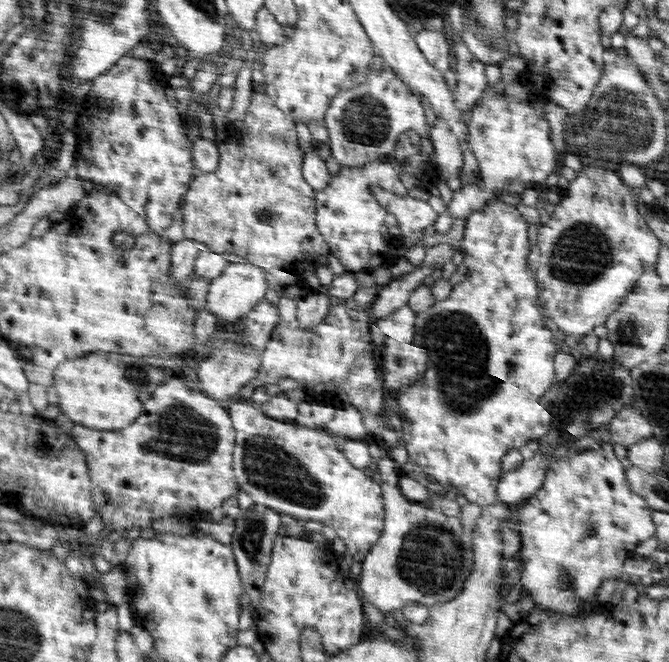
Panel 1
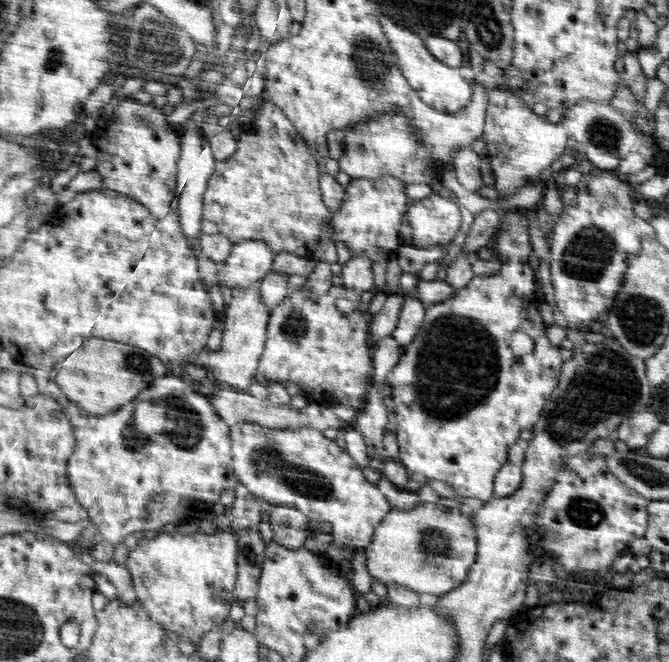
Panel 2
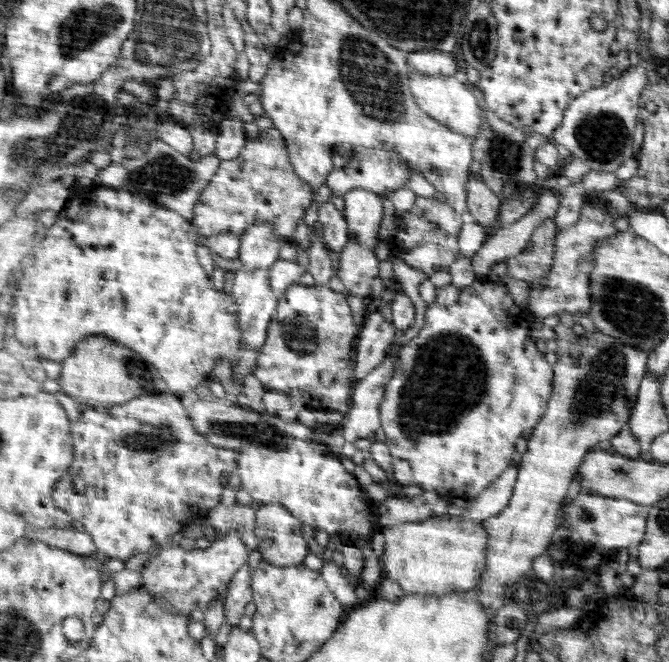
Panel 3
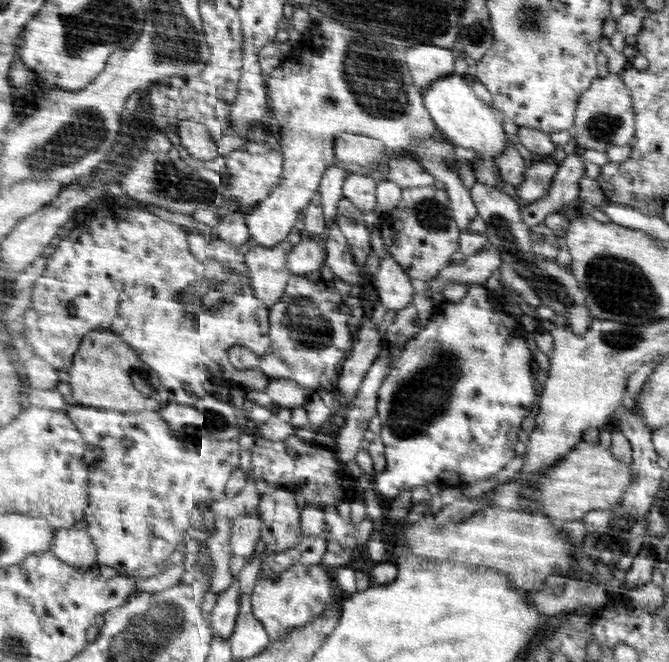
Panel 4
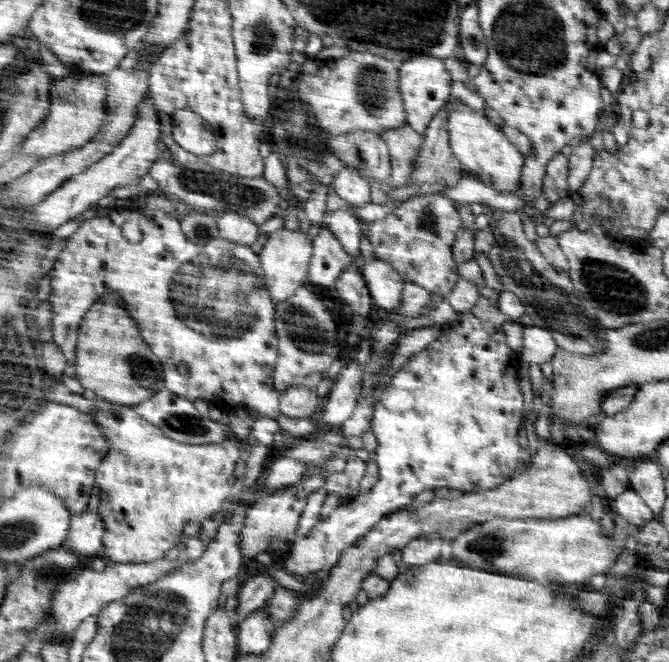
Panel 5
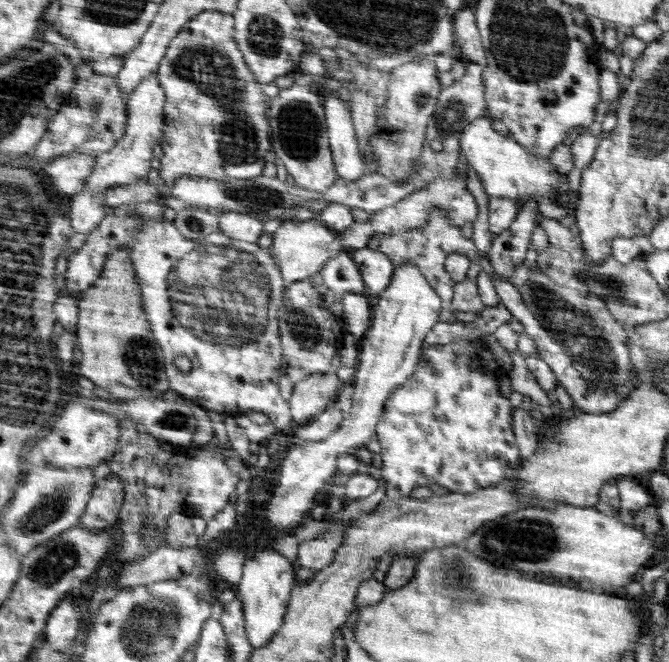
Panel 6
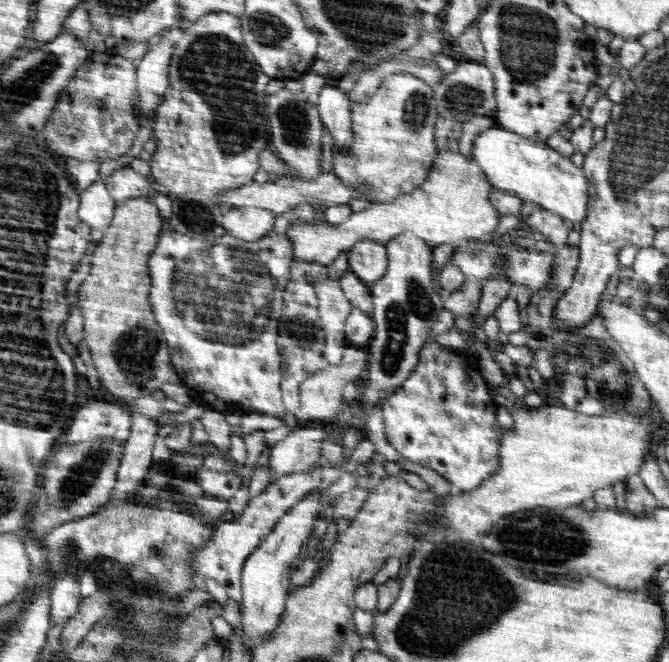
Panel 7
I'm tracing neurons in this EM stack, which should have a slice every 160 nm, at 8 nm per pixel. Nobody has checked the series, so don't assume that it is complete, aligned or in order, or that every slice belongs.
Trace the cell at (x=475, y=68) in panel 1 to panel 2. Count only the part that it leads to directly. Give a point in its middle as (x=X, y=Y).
(x=341, y=70)

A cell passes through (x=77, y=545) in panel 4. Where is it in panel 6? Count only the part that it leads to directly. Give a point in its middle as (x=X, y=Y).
(x=103, y=512)

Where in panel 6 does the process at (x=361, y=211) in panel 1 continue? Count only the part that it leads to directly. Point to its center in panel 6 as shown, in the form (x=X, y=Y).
(x=349, y=164)

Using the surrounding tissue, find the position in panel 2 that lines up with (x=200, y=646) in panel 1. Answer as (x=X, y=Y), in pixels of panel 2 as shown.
(x=196, y=636)

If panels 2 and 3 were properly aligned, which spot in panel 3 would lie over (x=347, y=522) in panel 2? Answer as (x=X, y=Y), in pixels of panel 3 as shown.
(x=343, y=528)

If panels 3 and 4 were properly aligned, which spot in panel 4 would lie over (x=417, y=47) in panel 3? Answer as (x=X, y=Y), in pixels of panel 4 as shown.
(x=417, y=38)

